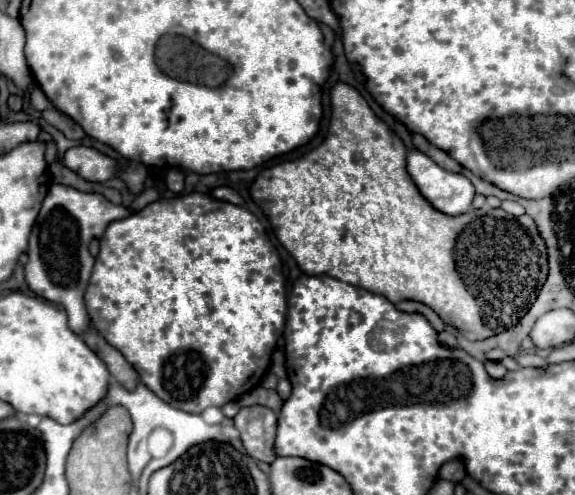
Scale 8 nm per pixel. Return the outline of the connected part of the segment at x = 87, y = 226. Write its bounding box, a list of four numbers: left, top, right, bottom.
[24,184,128,334]

